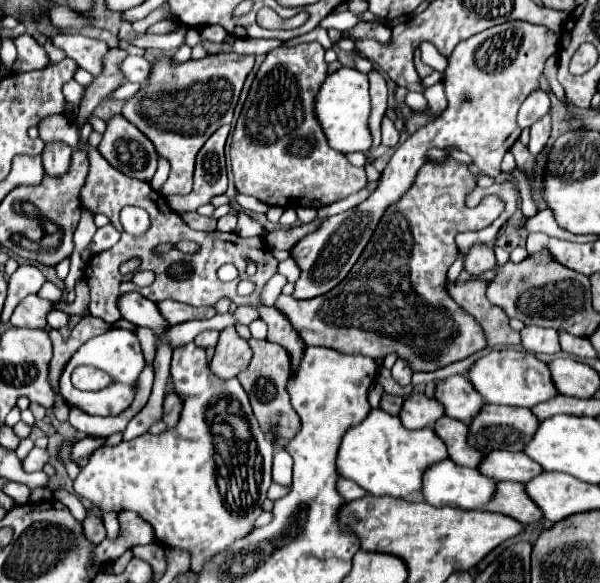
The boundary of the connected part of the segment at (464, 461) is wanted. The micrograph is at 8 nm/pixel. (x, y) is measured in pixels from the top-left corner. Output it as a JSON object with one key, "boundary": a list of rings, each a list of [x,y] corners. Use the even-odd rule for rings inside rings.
{"boundary":[[[443,416],[433,424],[433,428],[435,428],[435,434],[447,446],[449,460],[455,460],[459,466],[477,468],[477,464],[481,462],[485,454],[467,444],[467,424],[465,422]]]}

